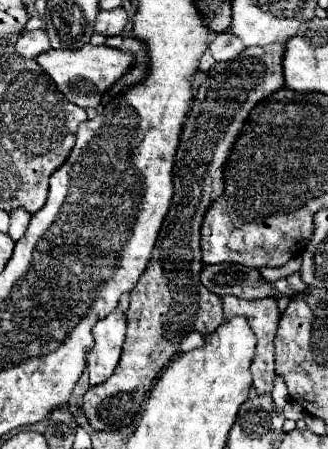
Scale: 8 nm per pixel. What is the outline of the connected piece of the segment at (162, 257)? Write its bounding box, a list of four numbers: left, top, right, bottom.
[85,43,285,431]

